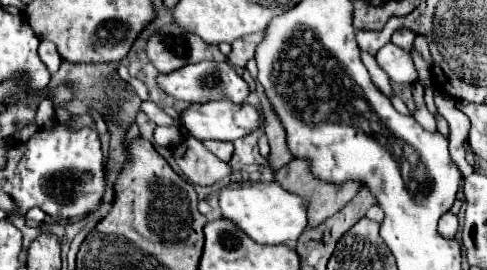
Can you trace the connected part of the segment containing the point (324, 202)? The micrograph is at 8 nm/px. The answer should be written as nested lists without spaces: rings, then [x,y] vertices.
[[[292,159],[286,167],[274,171],[274,179],[278,179],[284,189],[290,189],[292,193],[306,197],[310,205],[310,227],[322,223],[326,217],[342,209],[362,187],[362,183],[358,181],[334,185],[316,179],[310,171],[310,161],[306,159]]]

